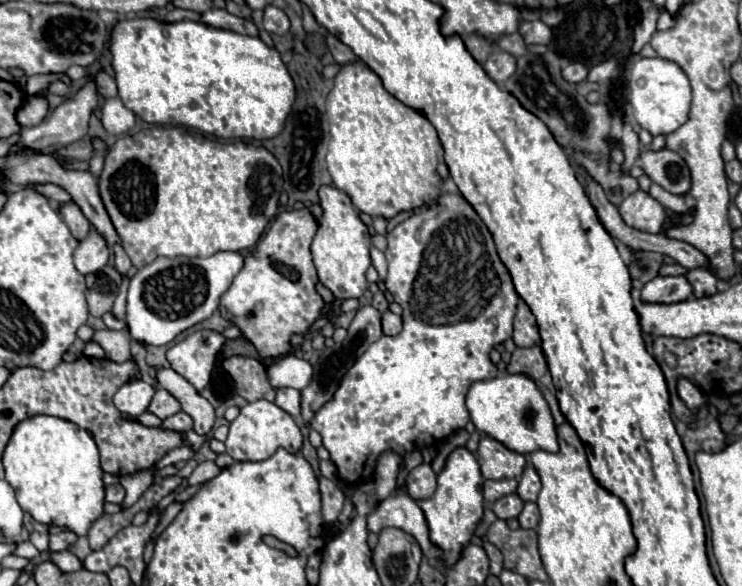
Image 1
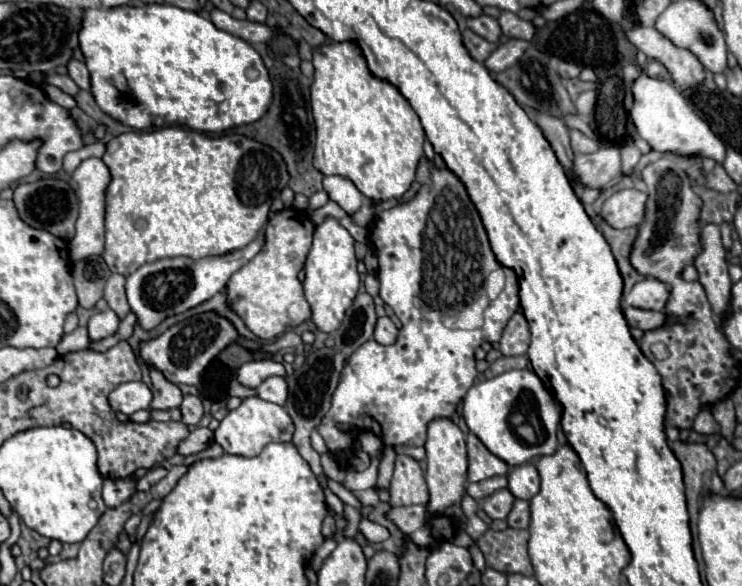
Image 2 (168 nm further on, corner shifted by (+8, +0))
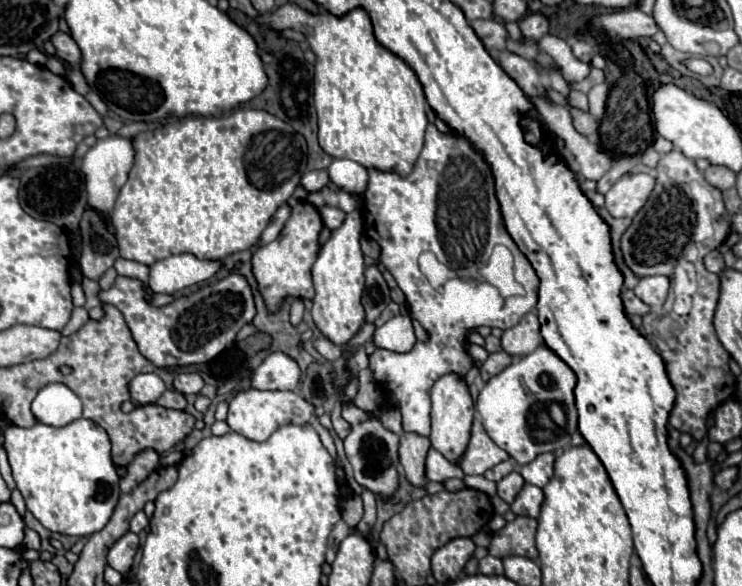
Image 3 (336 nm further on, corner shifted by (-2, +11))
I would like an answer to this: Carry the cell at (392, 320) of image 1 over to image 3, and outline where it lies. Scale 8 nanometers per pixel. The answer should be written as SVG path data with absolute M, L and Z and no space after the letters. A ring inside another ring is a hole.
M397 315L375 329L373 343L377 349L387 349L393 353L407 353L417 343L413 333L413 321L409 315Z

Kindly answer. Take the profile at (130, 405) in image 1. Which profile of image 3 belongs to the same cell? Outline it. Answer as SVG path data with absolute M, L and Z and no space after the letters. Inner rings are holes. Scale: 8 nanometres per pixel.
M145 373L145 375L137 375L131 385L129 385L129 391L131 391L131 399L135 403L155 403L163 391L165 391L165 383L161 381L159 375L155 373Z

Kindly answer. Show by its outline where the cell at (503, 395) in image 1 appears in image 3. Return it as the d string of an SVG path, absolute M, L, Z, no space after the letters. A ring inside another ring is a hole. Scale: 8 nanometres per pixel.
M541 344L531 355L513 361L499 375L491 377L487 381L487 385L481 389L475 407L477 407L477 411L483 419L483 427L485 427L487 435L501 449L505 449L519 465L527 465L537 455L547 453L547 451L555 451L559 447L557 441L539 441L539 439L533 437L531 427L529 427L531 407L535 403L561 401L563 411L567 415L569 433L573 433L575 423L577 423L573 387L575 387L575 373L571 373L571 369L547 345Z

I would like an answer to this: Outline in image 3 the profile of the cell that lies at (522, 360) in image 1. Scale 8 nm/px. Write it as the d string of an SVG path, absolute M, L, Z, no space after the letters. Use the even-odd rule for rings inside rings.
M503 351L489 355L487 361L481 365L481 379L487 381L487 379L495 377L495 375L501 373L501 371L511 363L511 361L513 361L513 357L507 355L507 353L503 353Z

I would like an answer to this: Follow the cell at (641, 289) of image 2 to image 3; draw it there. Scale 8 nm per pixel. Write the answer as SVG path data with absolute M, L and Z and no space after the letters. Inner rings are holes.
M655 275L655 277L643 277L639 279L637 287L635 287L635 295L647 303L653 311L661 309L665 299L667 299L667 291L669 291L669 279Z

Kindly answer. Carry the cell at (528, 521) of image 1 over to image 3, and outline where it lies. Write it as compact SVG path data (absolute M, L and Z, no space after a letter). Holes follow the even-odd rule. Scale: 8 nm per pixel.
M525 483L523 489L517 493L515 501L511 503L511 511L515 515L527 515L527 517L539 517L541 511L541 503L543 503L545 495L543 489Z

